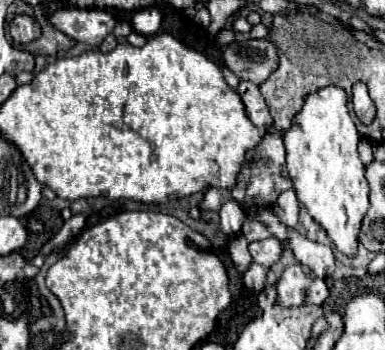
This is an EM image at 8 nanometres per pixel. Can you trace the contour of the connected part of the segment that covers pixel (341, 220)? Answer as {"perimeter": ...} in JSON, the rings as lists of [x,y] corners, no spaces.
{"perimeter":[[[329,85],[307,93],[303,107],[293,117],[293,125],[283,133],[283,143],[297,199],[327,231],[337,249],[353,257],[357,251],[357,231],[369,209],[369,185],[365,165],[359,159],[359,133],[347,109],[345,89]]]}

